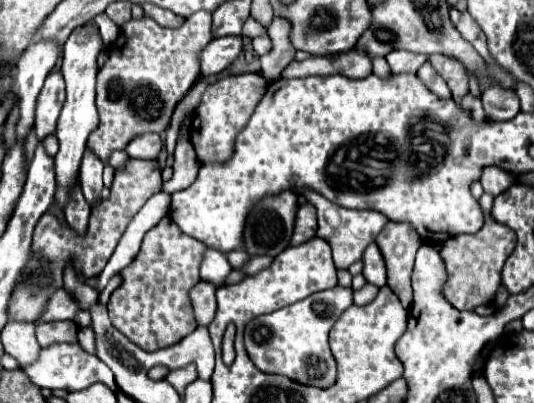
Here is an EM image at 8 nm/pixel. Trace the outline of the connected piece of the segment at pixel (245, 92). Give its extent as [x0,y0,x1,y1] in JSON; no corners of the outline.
[191,73,267,161]

